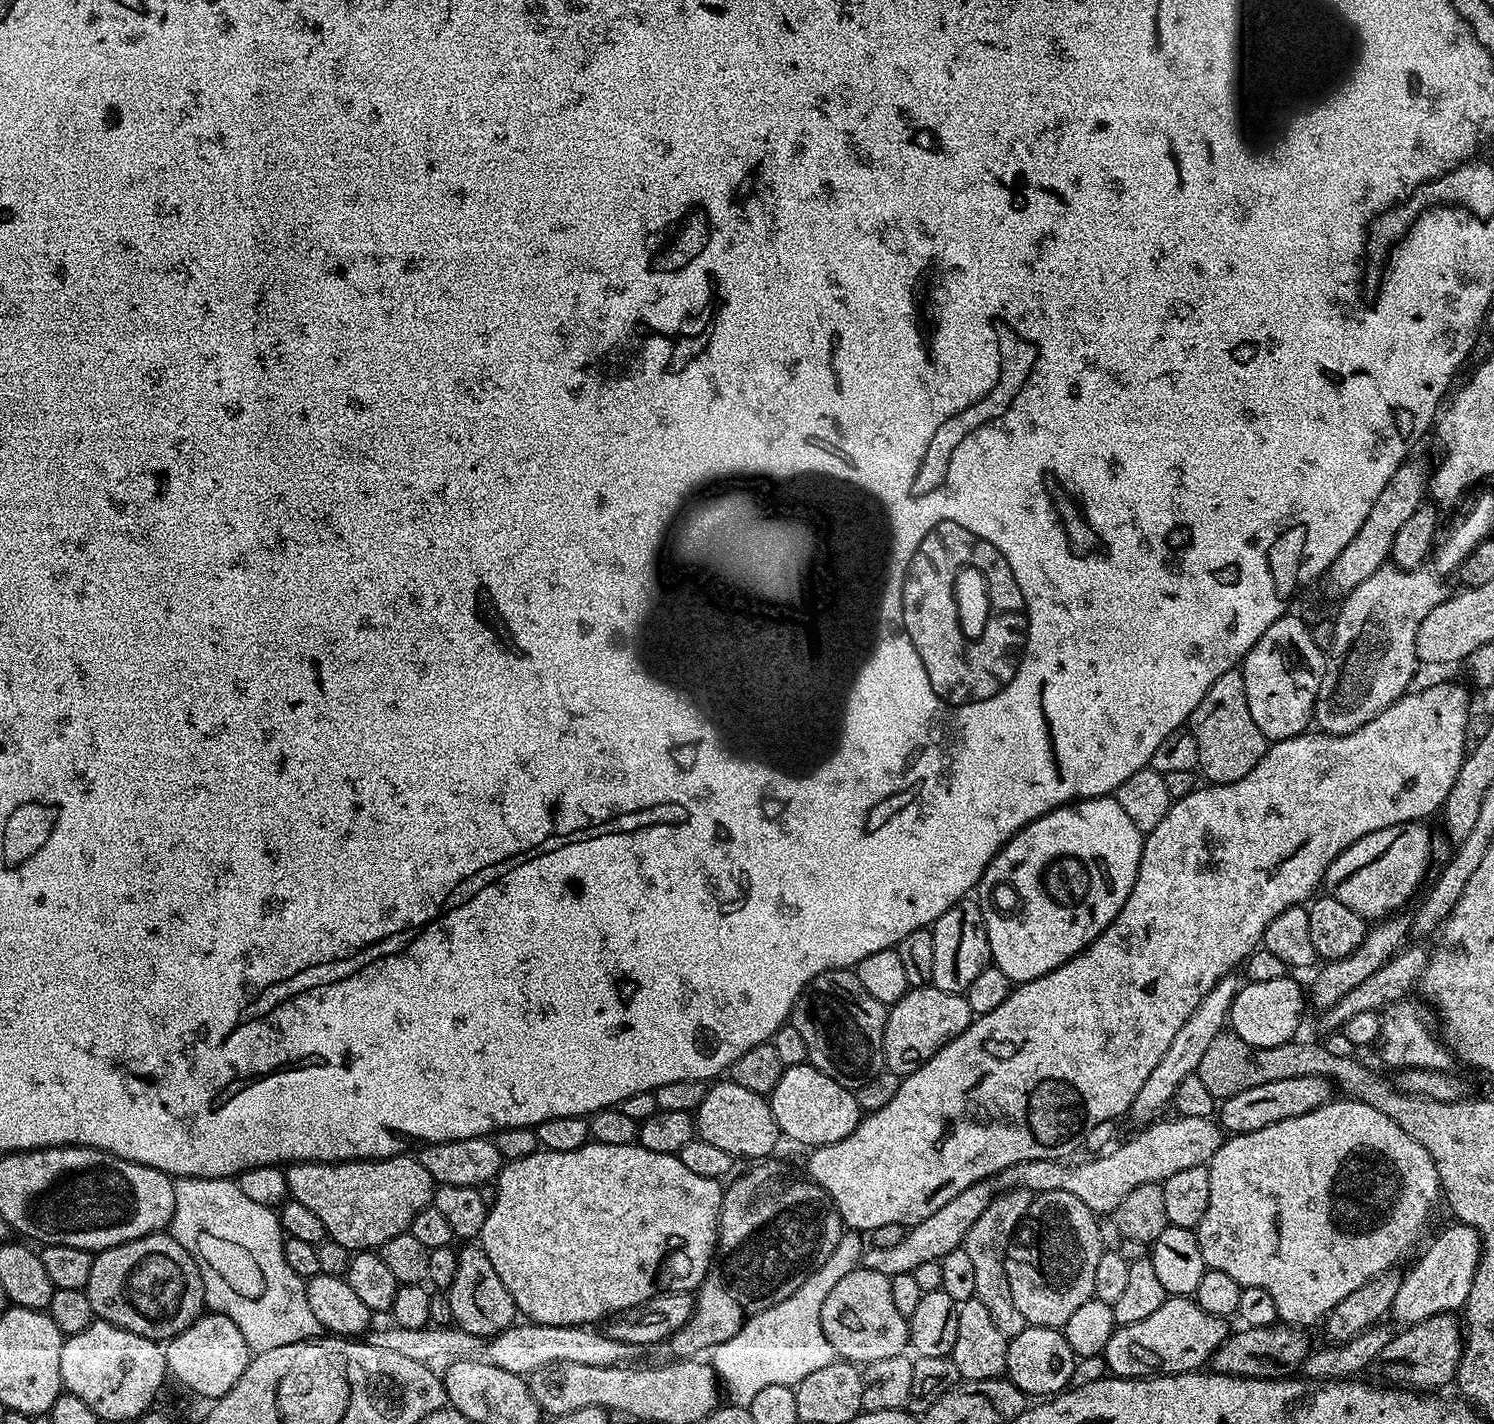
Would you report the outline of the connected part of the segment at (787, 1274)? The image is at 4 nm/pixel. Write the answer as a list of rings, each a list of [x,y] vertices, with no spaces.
[[[776,1158],[751,1165],[749,1172],[737,1175],[732,1185],[724,1188],[724,1201],[720,1207],[720,1234],[714,1263],[705,1274],[694,1295],[696,1305],[688,1325],[678,1330],[667,1341],[666,1348],[676,1358],[696,1358],[716,1345],[734,1338],[749,1316],[757,1316],[762,1310],[773,1308],[782,1298],[790,1298],[794,1290],[814,1274],[834,1254],[846,1225],[840,1219],[840,1211],[832,1205],[832,1197],[810,1178],[795,1176]]]

